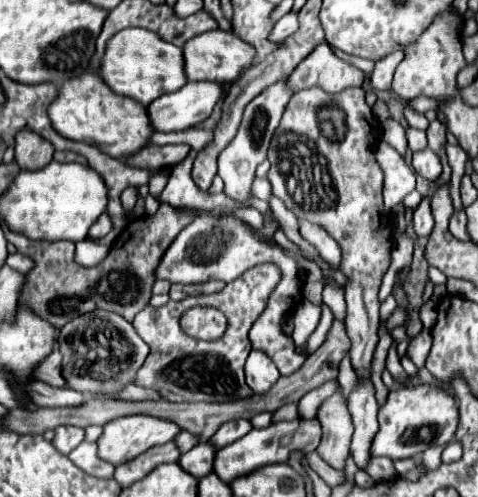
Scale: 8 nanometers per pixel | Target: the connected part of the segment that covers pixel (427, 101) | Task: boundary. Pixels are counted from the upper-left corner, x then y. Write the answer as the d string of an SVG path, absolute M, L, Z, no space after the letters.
M417 97L413 101L409 101L411 107L415 107L419 113L425 113L427 109L437 109L439 107L439 101L437 99L431 99L431 97Z

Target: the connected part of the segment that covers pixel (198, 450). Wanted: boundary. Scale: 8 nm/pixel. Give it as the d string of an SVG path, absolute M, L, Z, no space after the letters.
M199 443L195 445L191 451L187 451L185 455L181 455L179 459L179 465L191 473L193 477L201 479L205 477L207 473L213 471L213 459L215 459L215 453L217 453L217 447L213 443Z

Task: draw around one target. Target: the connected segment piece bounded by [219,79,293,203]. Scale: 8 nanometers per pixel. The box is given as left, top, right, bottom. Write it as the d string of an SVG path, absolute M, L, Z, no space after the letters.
M285 79L279 81L279 83L275 83L275 85L271 85L271 89L265 89L263 93L259 93L259 97L255 97L247 105L237 135L221 151L221 155L219 155L219 175L225 181L225 195L231 197L233 201L247 203L253 197L251 195L251 185L253 185L253 179L255 179L255 169L257 169L259 163L263 163L267 159L269 141L271 141L275 129L279 127L283 109L287 105L287 101L291 99L291 95L293 93L287 93Z

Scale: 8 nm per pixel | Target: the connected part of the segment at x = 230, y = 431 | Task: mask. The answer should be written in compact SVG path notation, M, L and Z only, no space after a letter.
M235 419L235 421L227 421L221 425L221 429L215 433L215 437L211 437L211 441L221 449L227 447L231 443L235 443L237 439L241 439L243 435L247 435L253 429L249 419Z

